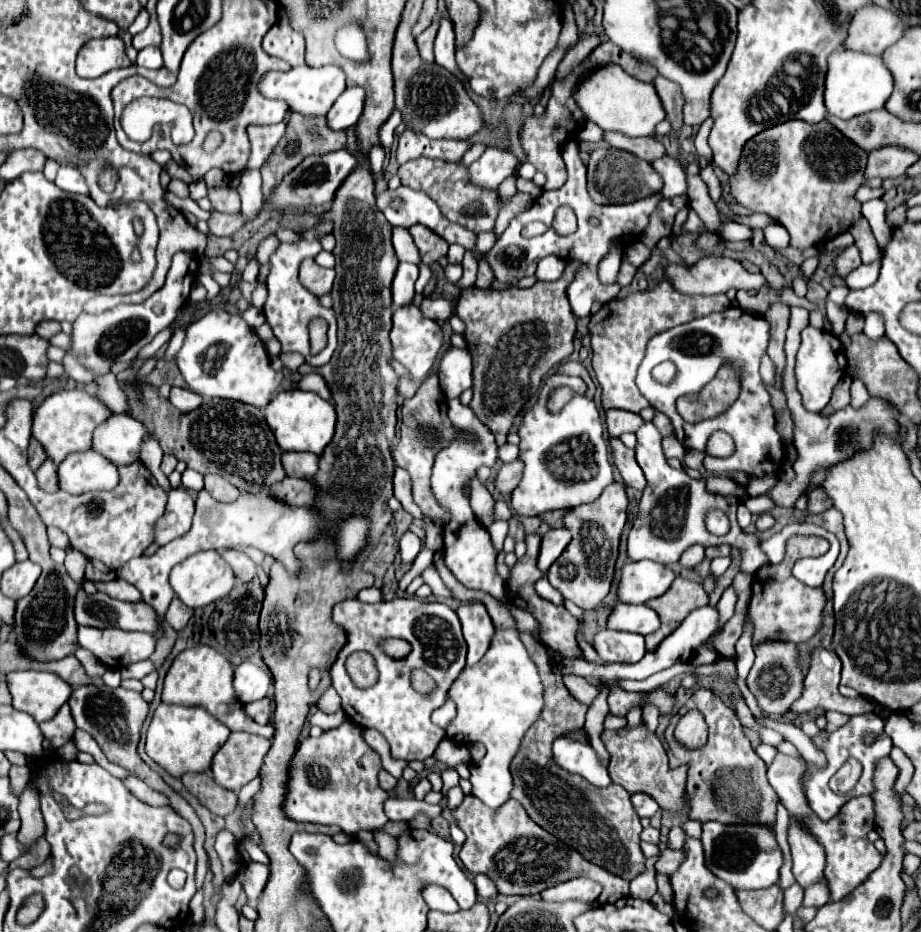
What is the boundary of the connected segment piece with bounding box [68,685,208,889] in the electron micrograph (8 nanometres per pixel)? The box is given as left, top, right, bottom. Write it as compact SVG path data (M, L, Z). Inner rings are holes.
M82 685L78 687L72 695L70 695L70 701L68 701L70 709L72 709L72 717L76 721L76 727L78 729L84 729L88 731L96 743L100 745L102 753L108 757L108 761L124 767L128 773L136 775L138 779L142 779L148 787L152 787L154 791L162 793L168 797L170 801L170 807L180 813L184 819L188 819L188 823L192 825L192 831L194 831L194 849L196 849L196 855L198 855L198 865L196 865L196 887L200 889L202 883L204 883L204 877L208 873L208 855L206 851L202 851L202 823L198 819L198 815L194 813L194 809L176 793L172 791L164 781L162 777L152 771L138 755L136 747L138 747L138 737L140 737L140 727L148 715L148 703L142 699L140 693L136 691L130 691L130 689L124 689L124 687L116 687L116 691L108 691L108 697L102 697L102 691L96 689L94 685Z

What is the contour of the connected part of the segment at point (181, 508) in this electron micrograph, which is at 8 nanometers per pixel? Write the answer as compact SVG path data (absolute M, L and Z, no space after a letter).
M184 487L172 489L168 495L168 505L164 517L156 523L156 543L166 545L172 539L186 535L192 527L194 499Z

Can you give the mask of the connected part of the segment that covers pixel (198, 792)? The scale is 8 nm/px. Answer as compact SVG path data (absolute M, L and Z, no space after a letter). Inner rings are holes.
M188 773L182 777L184 787L214 815L226 817L236 809L236 793L214 783L210 773Z

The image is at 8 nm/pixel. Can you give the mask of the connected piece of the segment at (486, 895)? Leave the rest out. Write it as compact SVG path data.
M476 875L474 885L476 885L476 893L478 893L478 897L482 897L482 899L492 899L492 897L498 895L496 885L494 885L486 875Z

